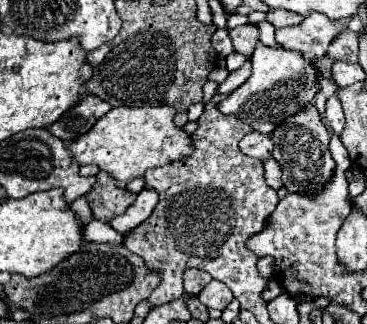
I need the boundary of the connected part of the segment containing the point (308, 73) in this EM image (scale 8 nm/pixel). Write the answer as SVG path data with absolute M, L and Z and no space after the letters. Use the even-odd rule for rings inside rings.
M258 42L250 60L250 79L218 105L222 113L234 115L240 121L246 121L246 125L250 125L254 131L270 135L282 121L286 121L288 115L298 115L308 105L314 105L314 97L320 89L320 69L316 63L304 59L302 53L286 51L282 47L268 47Z

